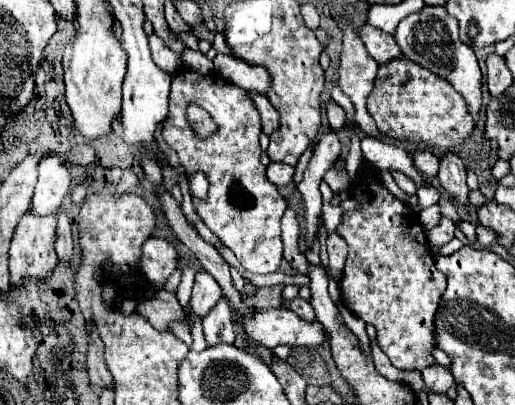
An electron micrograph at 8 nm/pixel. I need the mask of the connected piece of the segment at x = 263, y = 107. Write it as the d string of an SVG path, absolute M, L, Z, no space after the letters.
M246 91L252 97L252 103L256 103L260 119L262 119L262 133L270 135L274 129L278 129L278 115L276 109L266 101L266 97L258 91Z

